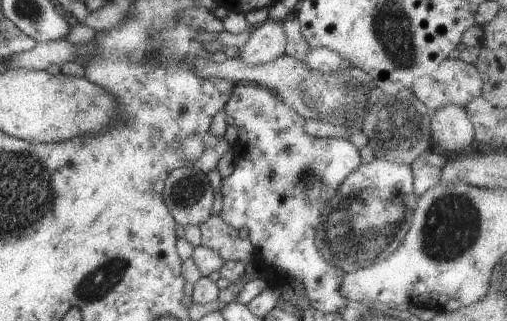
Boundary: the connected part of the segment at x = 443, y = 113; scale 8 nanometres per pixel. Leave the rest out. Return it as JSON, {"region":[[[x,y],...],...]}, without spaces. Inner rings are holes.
{"region":[[[449,104],[432,113],[432,141],[443,151],[464,151],[474,136],[474,127],[464,107]]]}

